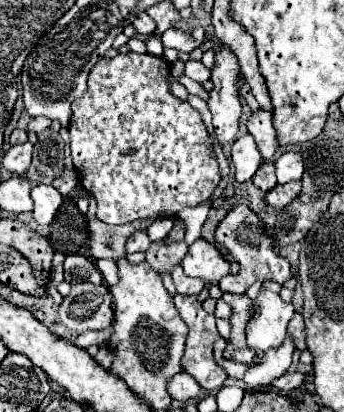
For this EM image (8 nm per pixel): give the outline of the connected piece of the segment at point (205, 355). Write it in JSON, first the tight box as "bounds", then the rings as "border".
{"bounds":[174,294,226,390],"border":[[[176,294],[174,296],[174,306],[180,312],[182,322],[186,322],[188,326],[188,336],[186,336],[186,350],[182,356],[182,370],[186,374],[190,374],[202,388],[206,390],[220,390],[224,380],[226,380],[226,372],[214,362],[214,354],[212,354],[212,344],[220,338],[218,330],[216,330],[216,318],[214,314],[208,314],[202,304],[198,302],[196,296],[184,296],[184,294]]]}

